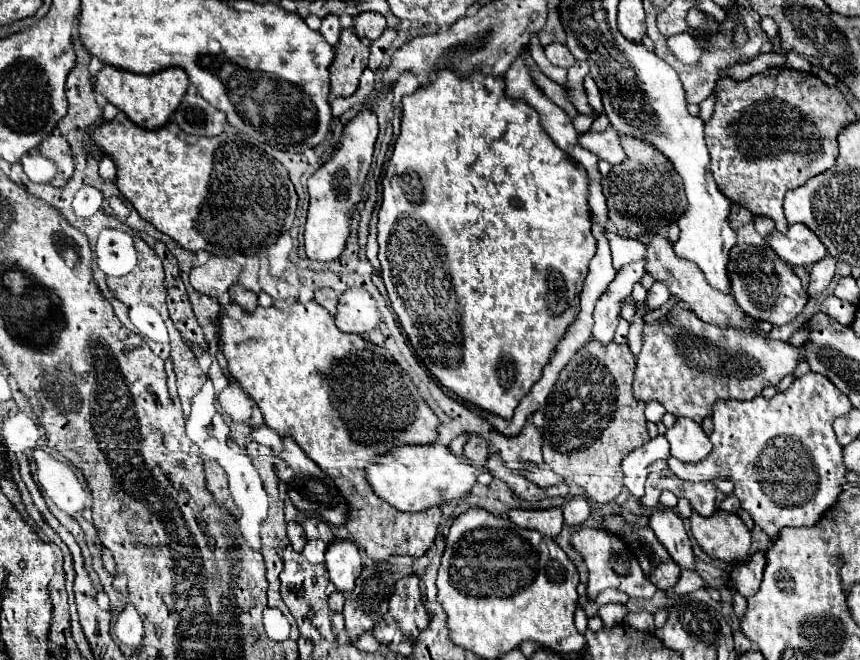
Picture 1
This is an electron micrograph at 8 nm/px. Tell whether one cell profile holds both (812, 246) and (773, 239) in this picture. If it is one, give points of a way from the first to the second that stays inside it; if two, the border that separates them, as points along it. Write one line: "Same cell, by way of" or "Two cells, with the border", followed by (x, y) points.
Same cell, by way of (799, 258)

